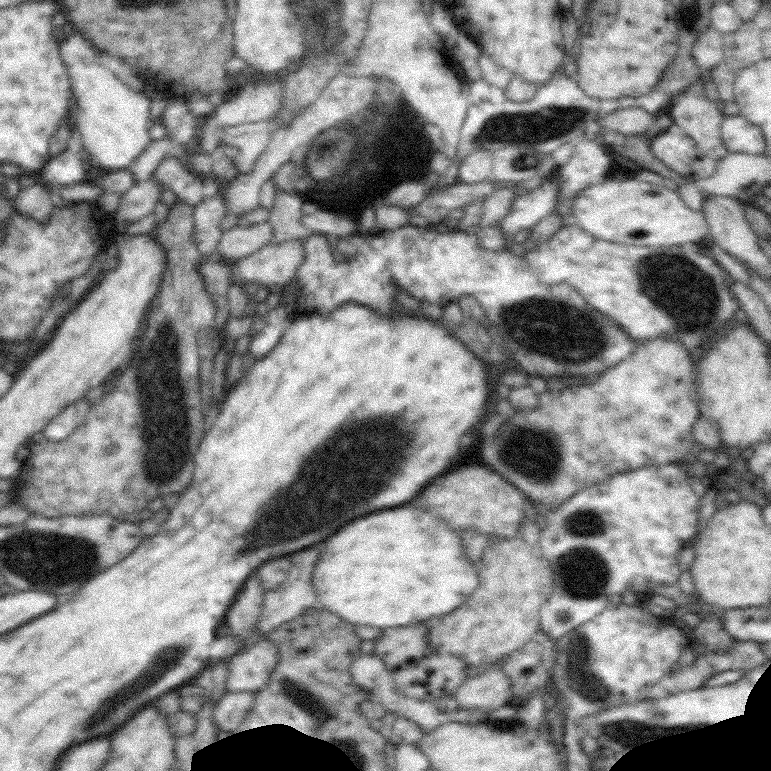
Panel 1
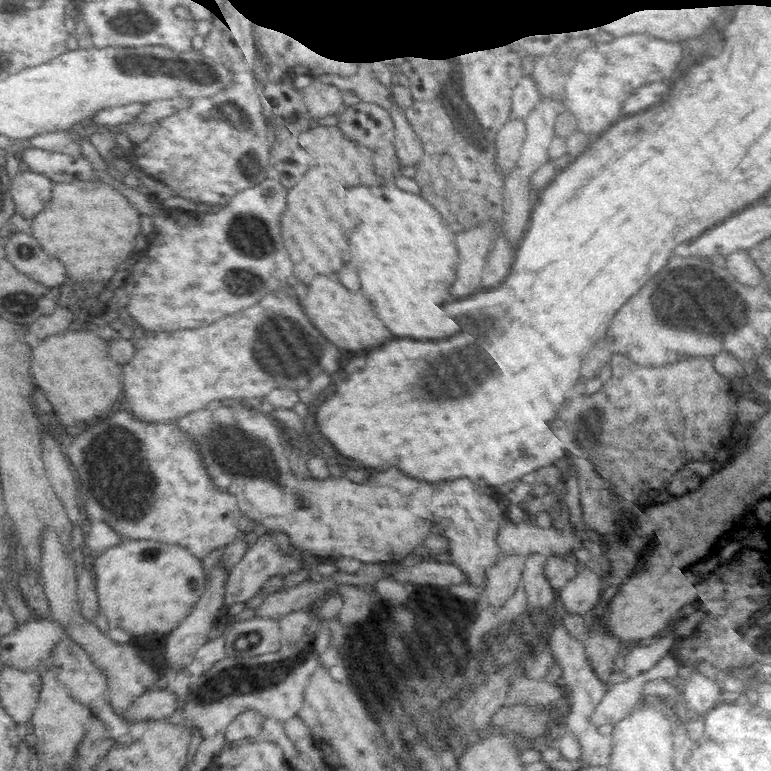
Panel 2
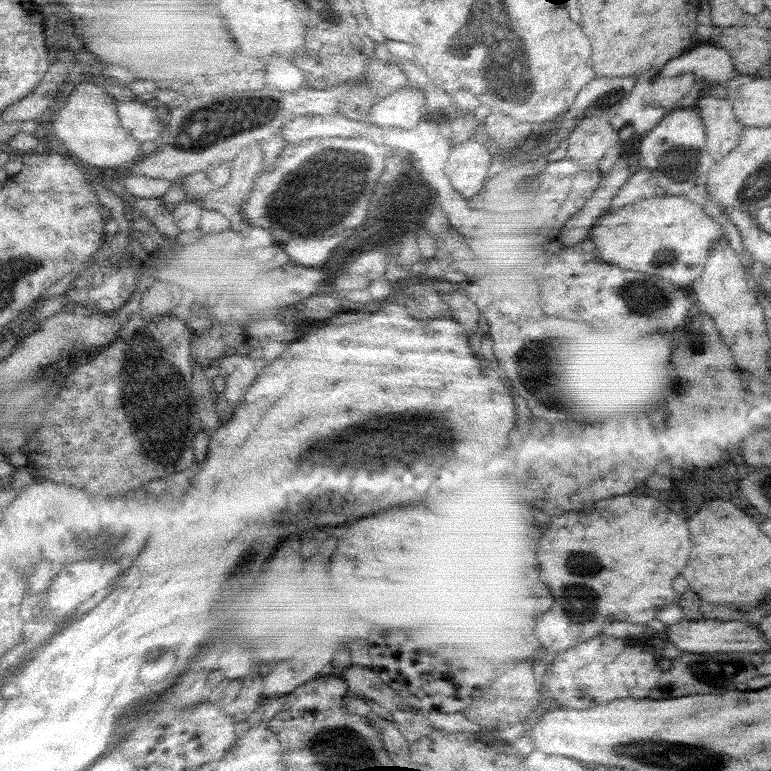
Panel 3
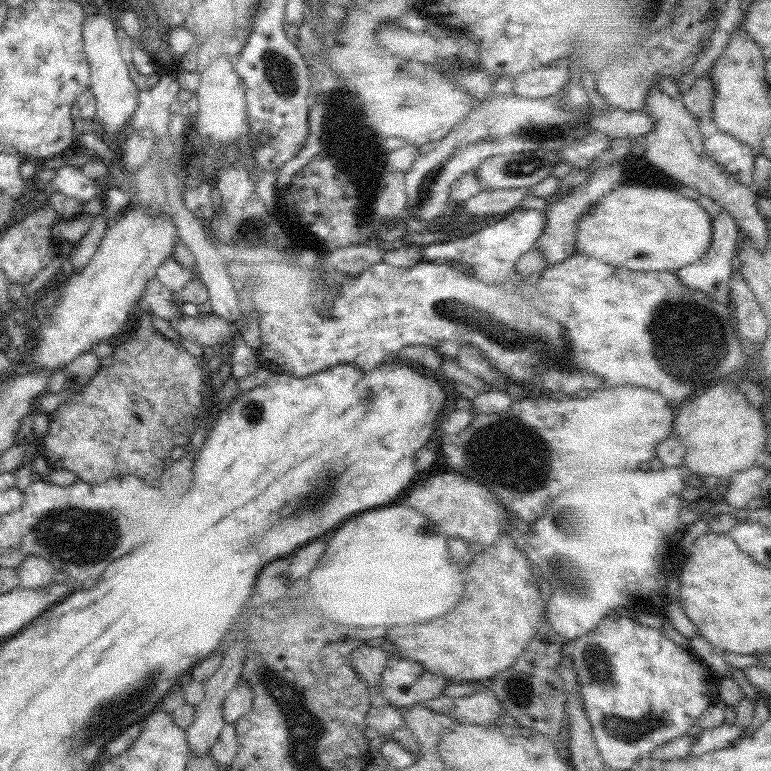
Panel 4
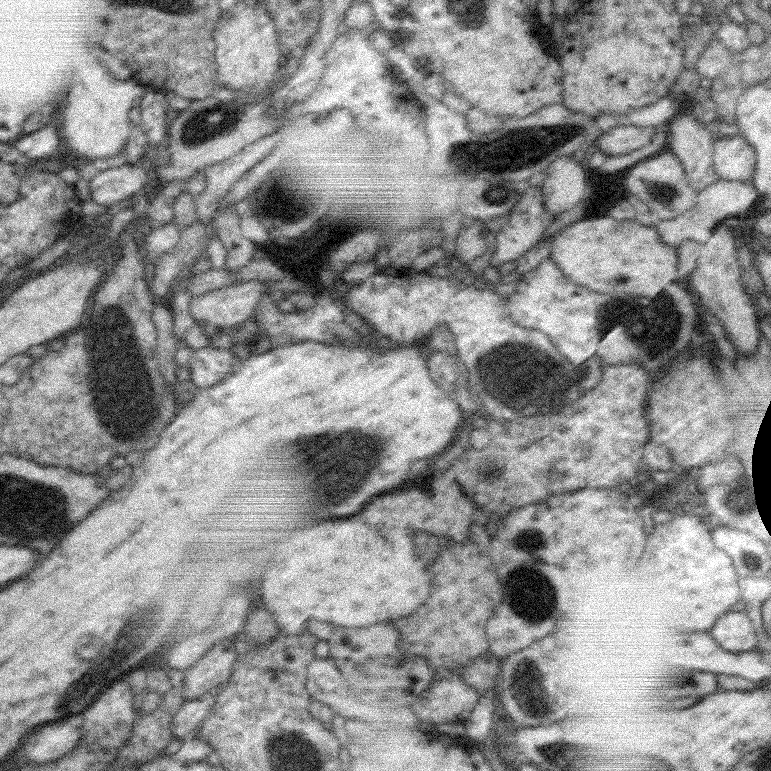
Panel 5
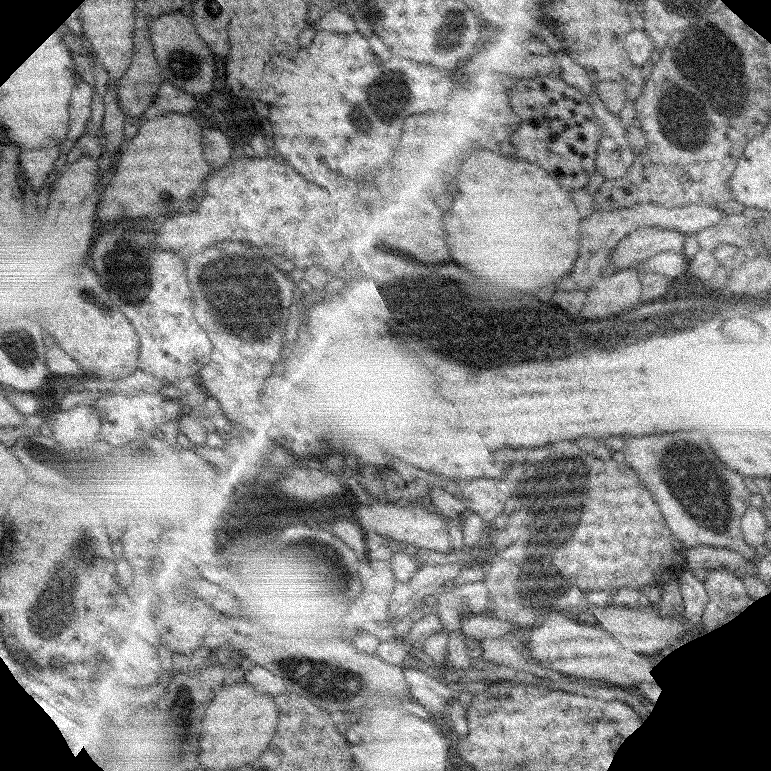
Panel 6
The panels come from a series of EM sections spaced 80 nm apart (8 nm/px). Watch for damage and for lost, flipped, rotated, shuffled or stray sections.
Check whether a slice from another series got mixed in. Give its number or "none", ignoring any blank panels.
none

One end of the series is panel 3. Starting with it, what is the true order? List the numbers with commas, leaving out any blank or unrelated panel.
3, 6, 5, 1, 2, 4

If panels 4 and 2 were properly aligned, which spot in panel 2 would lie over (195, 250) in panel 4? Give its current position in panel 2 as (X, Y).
(559, 614)

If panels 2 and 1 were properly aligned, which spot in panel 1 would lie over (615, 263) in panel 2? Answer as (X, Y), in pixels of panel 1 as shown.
(128, 597)

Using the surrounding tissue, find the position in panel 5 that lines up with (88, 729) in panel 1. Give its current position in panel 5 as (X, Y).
(60, 711)

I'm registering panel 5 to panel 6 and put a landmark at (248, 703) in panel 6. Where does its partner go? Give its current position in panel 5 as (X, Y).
(254, 56)

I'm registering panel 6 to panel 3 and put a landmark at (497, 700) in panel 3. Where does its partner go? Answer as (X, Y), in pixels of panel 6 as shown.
(521, 59)

